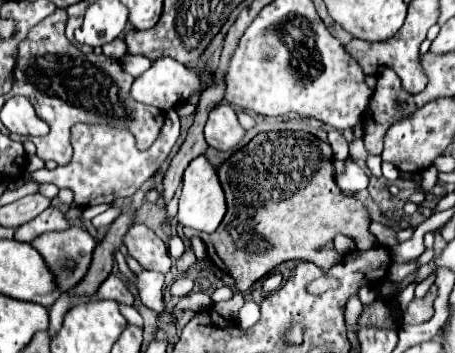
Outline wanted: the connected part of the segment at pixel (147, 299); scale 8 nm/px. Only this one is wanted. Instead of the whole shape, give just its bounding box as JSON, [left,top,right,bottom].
[137,272,165,314]

